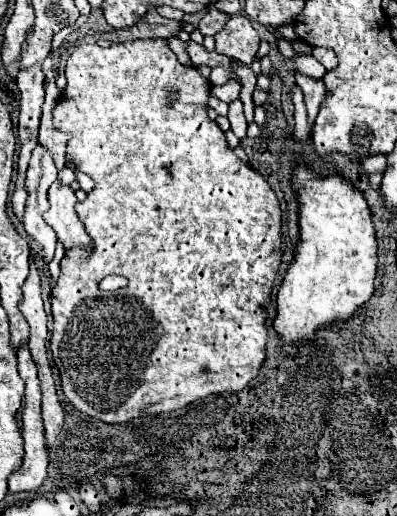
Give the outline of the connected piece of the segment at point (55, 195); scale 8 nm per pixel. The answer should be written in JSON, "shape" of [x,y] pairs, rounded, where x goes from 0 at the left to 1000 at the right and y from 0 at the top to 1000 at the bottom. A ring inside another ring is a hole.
{"shape":[[[136,351],[126,359],[121,378],[126,378],[126,405],[116,409],[111,428],[141,448],[146,467],[156,467],[166,483],[186,475],[207,475],[212,483],[227,483],[232,467],[186,409],[196,386],[176,366],[176,359],[156,359],[151,351]]]}

